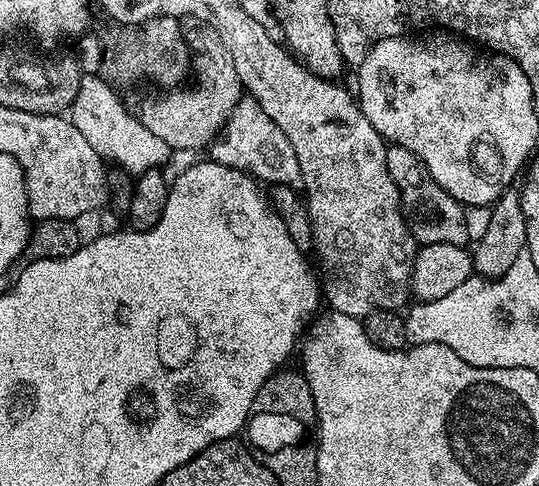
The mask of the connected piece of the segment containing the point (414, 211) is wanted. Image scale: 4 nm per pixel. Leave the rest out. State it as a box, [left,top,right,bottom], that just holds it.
[386,144,469,245]

